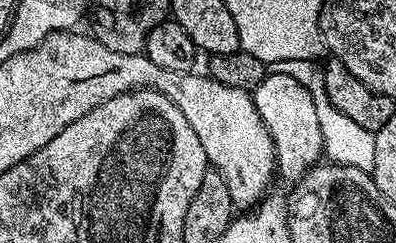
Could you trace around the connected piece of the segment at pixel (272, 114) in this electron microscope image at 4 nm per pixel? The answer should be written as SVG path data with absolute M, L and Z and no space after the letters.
M268 72L266 79L253 90L253 96L257 111L275 141L278 172L288 173L294 179L310 173L324 156L321 126L317 123L317 107L313 107L313 95L304 85L297 83L297 79Z

